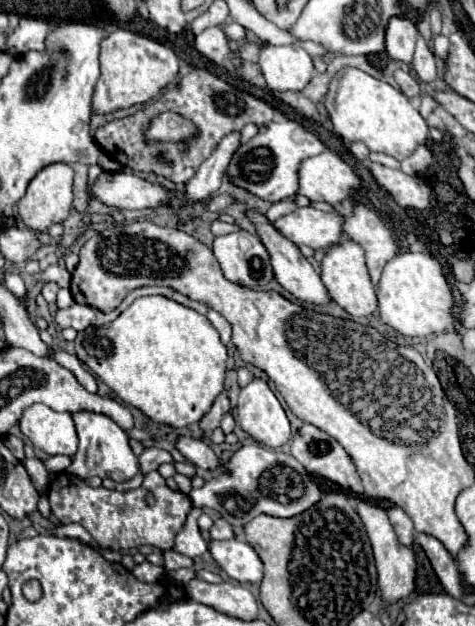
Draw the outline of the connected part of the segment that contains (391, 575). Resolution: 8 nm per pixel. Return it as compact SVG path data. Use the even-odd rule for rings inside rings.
M365 500L357 502L357 512L367 528L371 546L373 546L373 554L375 554L375 564L377 564L377 574L379 574L379 588L383 594L383 600L387 604L397 602L399 598L405 598L413 592L415 584L415 558L413 558L413 550L409 546L401 546L401 542L397 542L397 534L393 534L393 526L387 518L387 512L375 504L369 504Z

